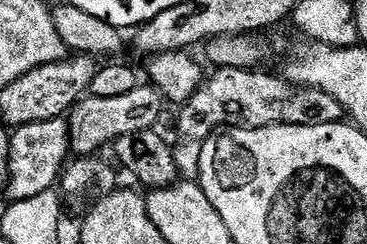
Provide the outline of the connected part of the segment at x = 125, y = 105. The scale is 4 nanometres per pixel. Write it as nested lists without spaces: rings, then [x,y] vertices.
[[[137,84],[134,92],[122,96],[85,96],[72,107],[67,115],[68,144],[76,156],[96,156],[103,146],[111,147],[116,139],[134,132],[151,130],[164,114],[166,99],[151,84]]]

